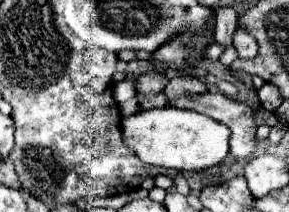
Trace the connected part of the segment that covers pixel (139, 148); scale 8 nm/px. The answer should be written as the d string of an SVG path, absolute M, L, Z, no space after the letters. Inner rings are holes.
M173 106L153 108L123 118L123 142L151 166L165 166L181 172L211 170L219 166L229 154L229 128L205 114L181 110Z

